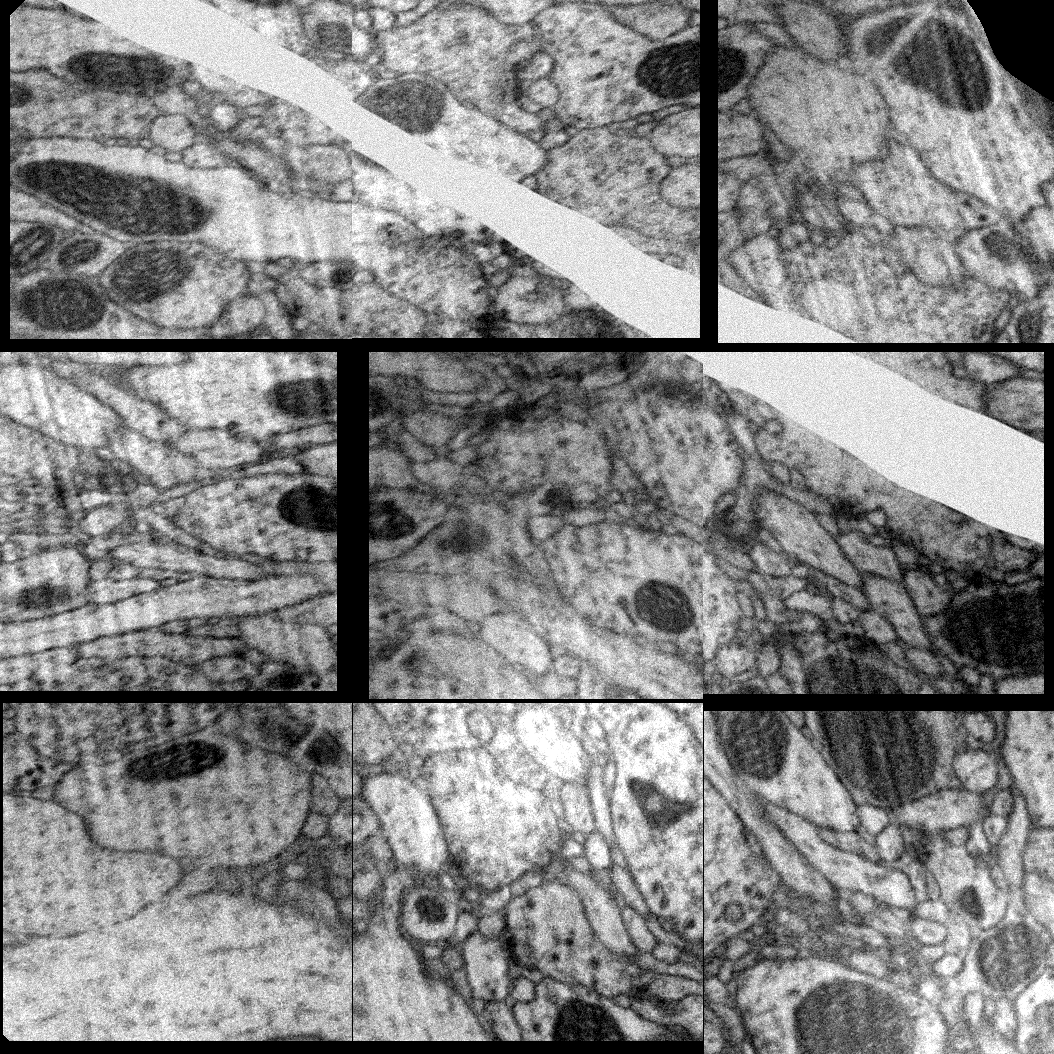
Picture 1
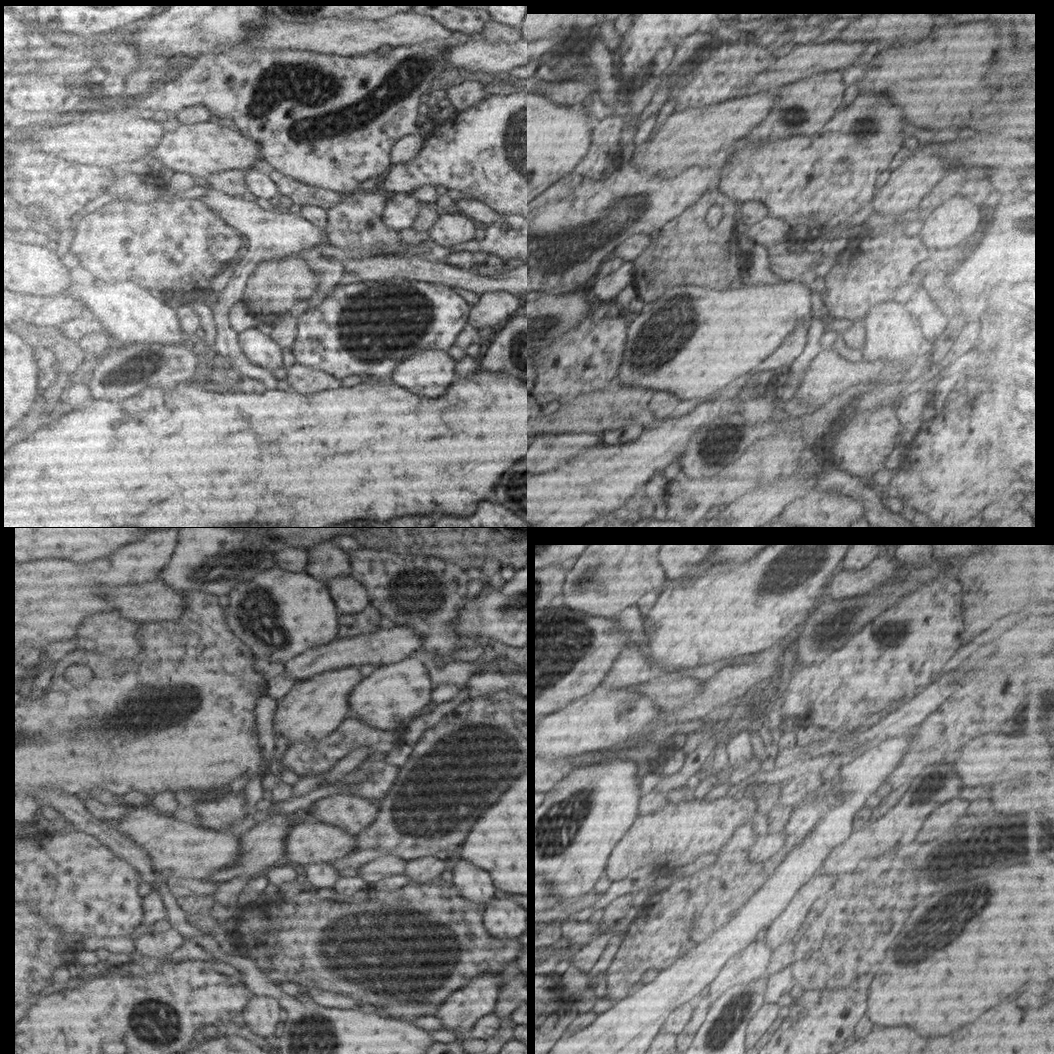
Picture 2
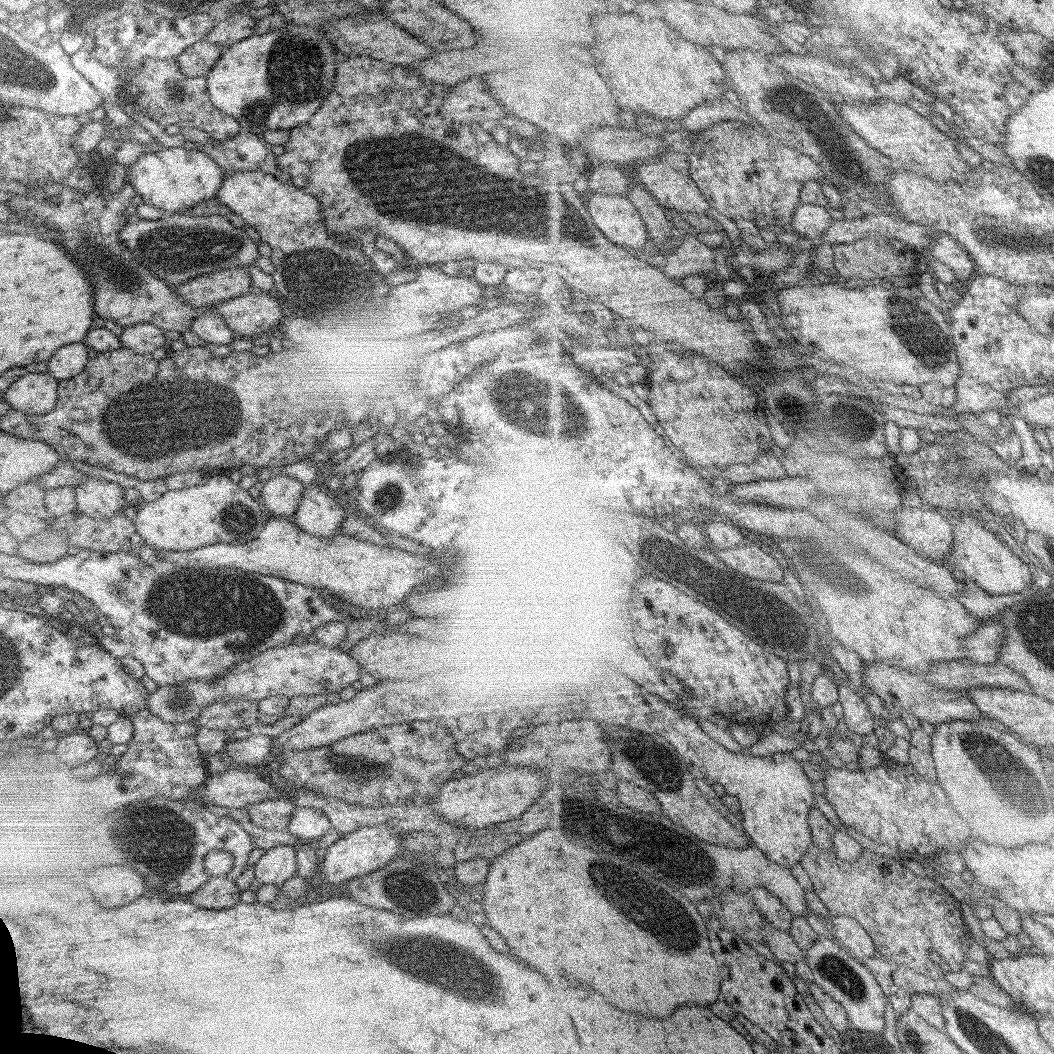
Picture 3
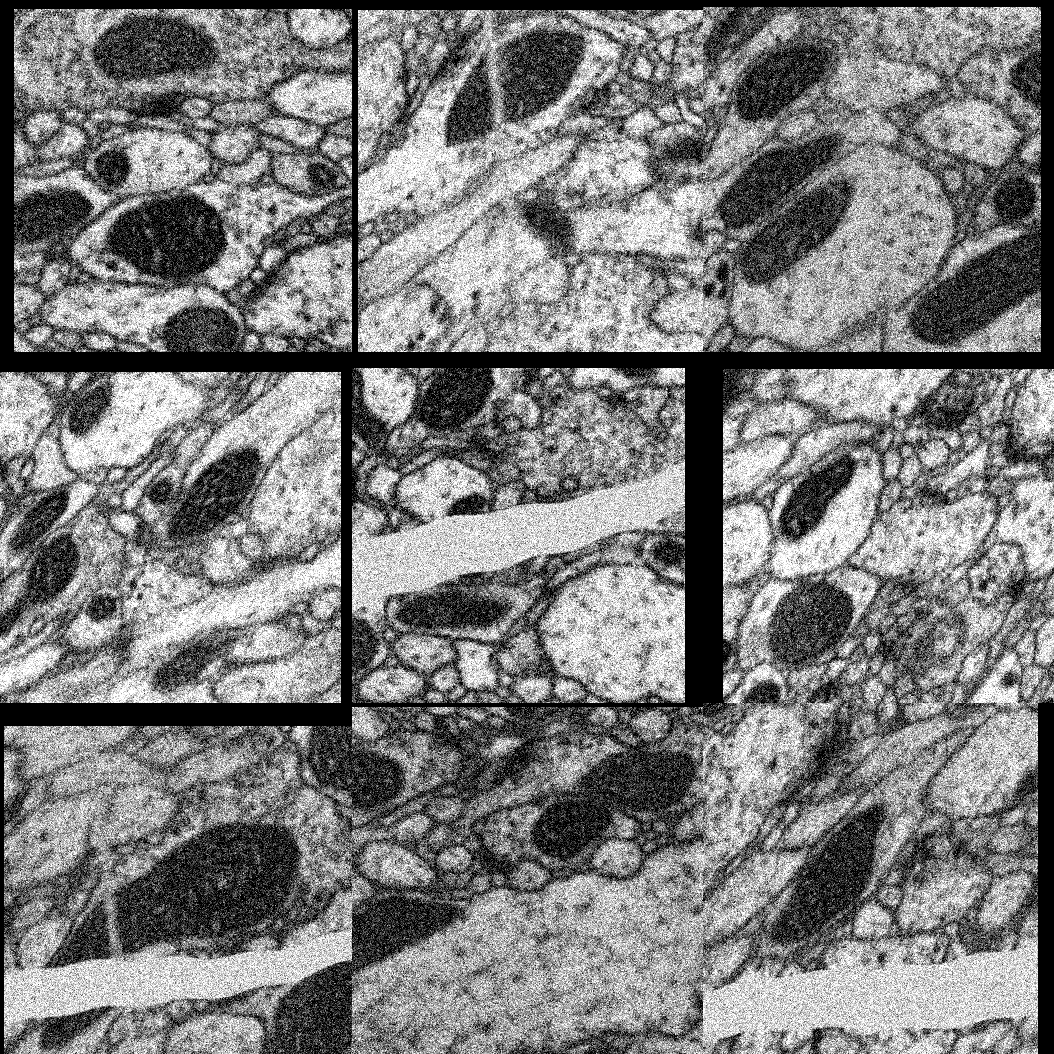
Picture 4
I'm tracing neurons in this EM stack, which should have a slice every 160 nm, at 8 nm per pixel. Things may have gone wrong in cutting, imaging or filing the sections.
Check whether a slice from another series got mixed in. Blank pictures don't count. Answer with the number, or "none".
none

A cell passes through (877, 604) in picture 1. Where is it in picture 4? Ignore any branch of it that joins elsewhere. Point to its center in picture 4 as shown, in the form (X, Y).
(394, 685)

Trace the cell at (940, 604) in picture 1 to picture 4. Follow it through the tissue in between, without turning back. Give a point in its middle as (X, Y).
(422, 654)

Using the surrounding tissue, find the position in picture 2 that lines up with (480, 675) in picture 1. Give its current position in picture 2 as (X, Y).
(49, 148)

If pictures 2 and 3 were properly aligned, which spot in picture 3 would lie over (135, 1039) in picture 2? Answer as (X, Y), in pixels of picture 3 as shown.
(406, 511)

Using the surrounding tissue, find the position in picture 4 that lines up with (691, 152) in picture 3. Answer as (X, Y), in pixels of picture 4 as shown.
(1001, 844)

